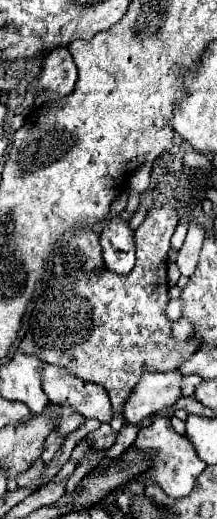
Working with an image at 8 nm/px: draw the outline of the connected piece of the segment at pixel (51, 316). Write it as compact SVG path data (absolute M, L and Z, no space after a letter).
M170 205L154 207L148 211L146 219L134 231L136 267L126 277L116 275L114 271L108 271L108 269L100 269L98 273L82 277L82 279L52 275L46 281L44 291L36 301L28 331L18 349L26 355L34 355L34 357L42 359L44 363L54 363L54 365L66 367L72 375L76 375L84 381L102 385L108 391L114 413L122 415L122 405L124 405L126 397L132 393L134 385L140 381L142 373L174 371L184 359L188 359L200 347L198 339L190 339L186 343L174 339L172 337L172 321L166 317L166 305L170 301L166 267L168 267L170 237L174 233L176 225L178 225L178 215Z

